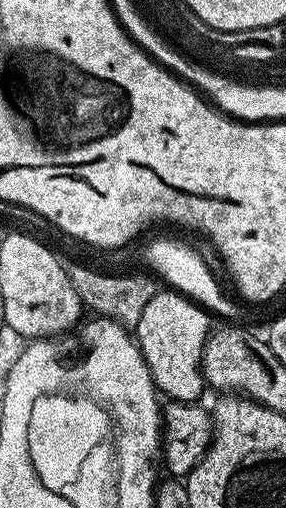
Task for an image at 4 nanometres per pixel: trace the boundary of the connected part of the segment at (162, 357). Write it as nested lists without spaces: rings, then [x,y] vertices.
[[[171,288],[160,289],[158,294],[145,304],[145,312],[141,312],[141,320],[133,327],[133,337],[139,344],[145,364],[155,381],[156,391],[160,395],[168,394],[168,399],[176,402],[199,402],[202,399],[205,383],[203,380],[203,349],[207,343],[208,334],[212,333],[212,319],[208,311],[186,295]]]

